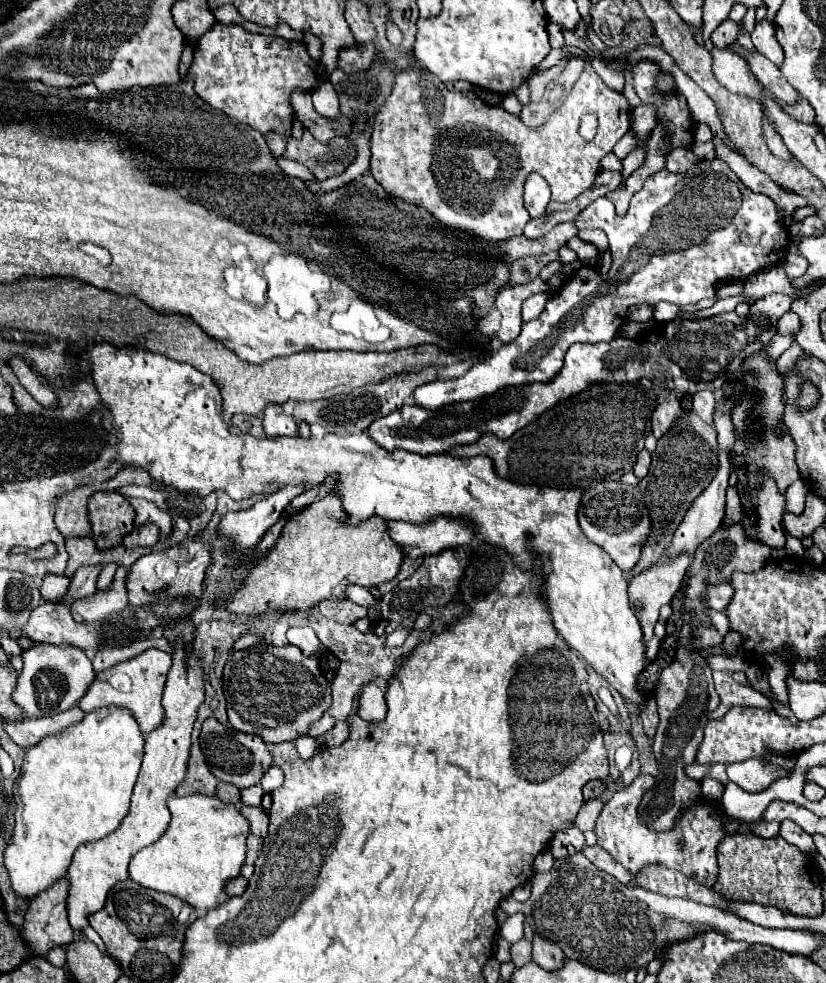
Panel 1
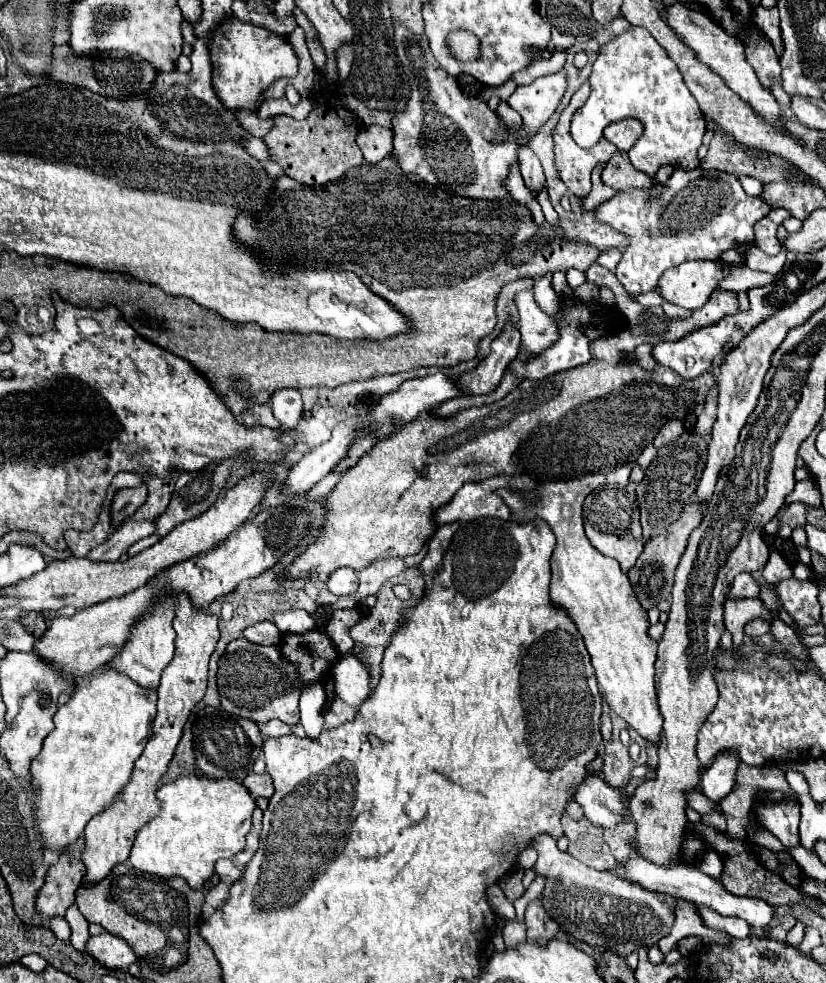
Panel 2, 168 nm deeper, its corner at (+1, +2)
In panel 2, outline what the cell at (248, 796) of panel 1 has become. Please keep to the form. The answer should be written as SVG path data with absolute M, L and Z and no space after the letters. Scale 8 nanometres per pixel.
M248 773L246 779L244 779L244 785L248 787L248 791L250 791L254 797L266 797L266 799L270 799L270 795L272 795L272 791L274 791L272 779L270 779L268 773L262 773L262 775Z

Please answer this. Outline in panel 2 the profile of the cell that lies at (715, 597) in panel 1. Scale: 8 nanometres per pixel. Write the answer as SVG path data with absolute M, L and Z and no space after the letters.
M742 573L734 579L732 589L730 589L730 597L752 597L758 599L760 597L760 587L758 587L758 577L754 577L752 573Z

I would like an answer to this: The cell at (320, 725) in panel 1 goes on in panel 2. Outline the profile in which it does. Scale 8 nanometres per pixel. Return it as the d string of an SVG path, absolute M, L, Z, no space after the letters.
M270 719L266 723L260 723L258 727L260 727L260 733L266 735L266 737L280 737L280 735L290 735L292 733L292 729L278 719Z

